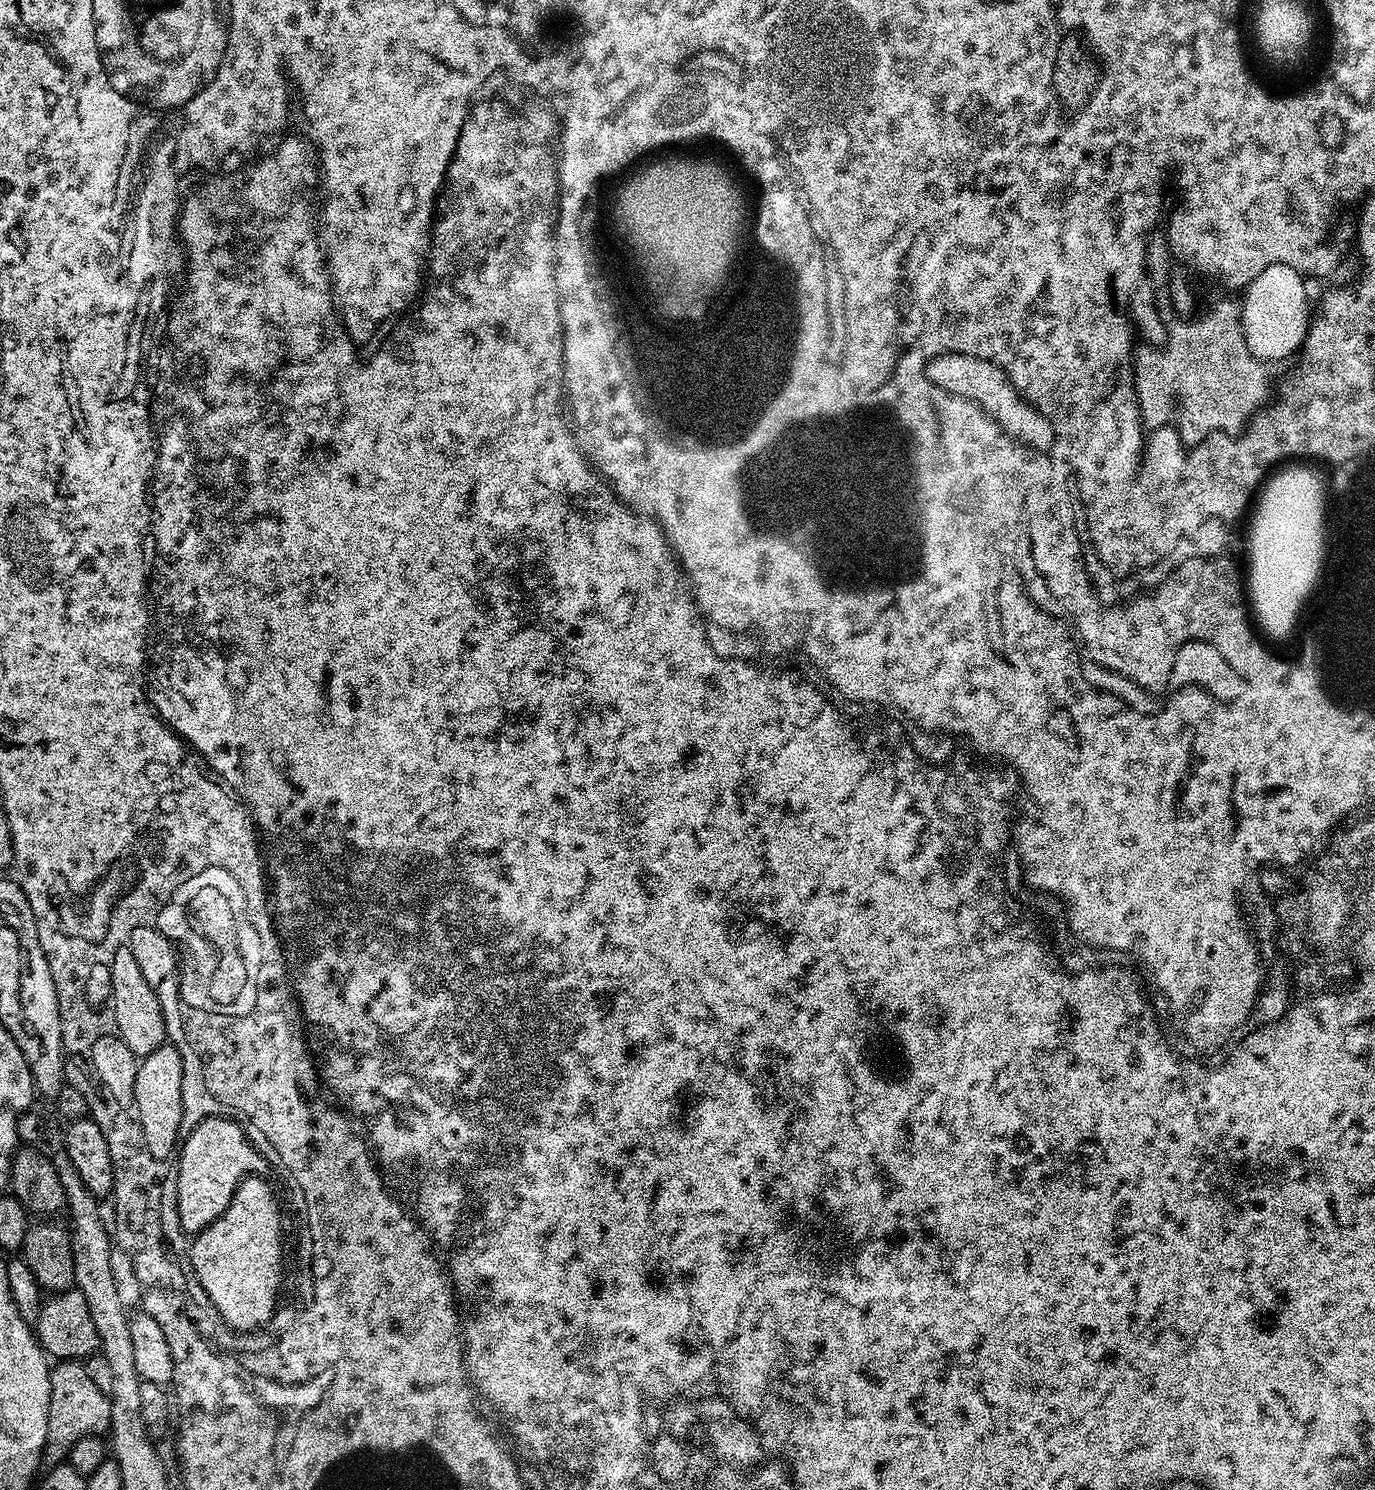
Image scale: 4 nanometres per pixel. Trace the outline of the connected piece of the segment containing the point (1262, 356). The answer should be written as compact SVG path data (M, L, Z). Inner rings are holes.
M1275 264L1268 266L1244 290L1241 316L1247 349L1265 364L1282 360L1303 347L1312 320L1304 280L1293 267Z

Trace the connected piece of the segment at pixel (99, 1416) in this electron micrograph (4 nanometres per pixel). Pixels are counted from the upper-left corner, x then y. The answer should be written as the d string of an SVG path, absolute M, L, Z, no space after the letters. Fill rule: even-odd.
M65 1360L50 1371L50 1406L46 1418L46 1442L42 1464L45 1469L65 1463L75 1444L87 1436L103 1437L110 1426L108 1393L98 1390L84 1369L83 1363Z

